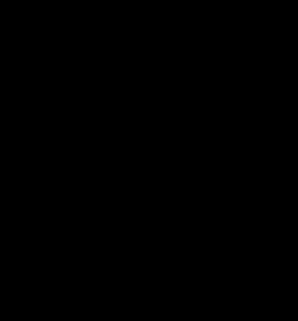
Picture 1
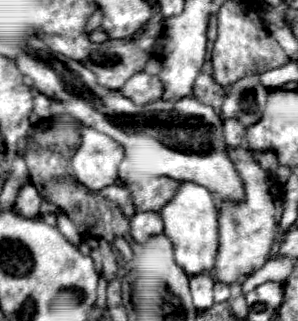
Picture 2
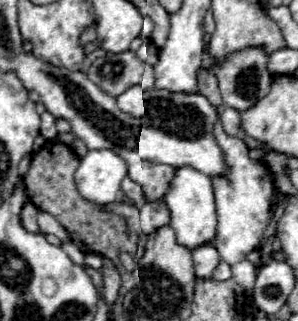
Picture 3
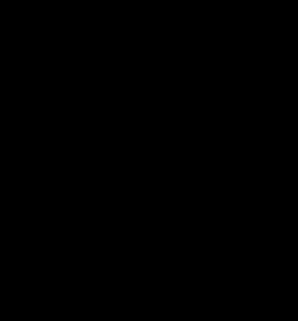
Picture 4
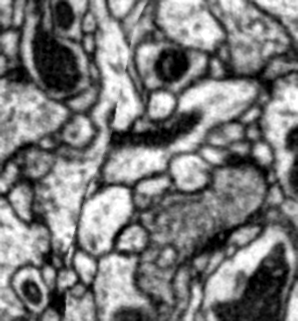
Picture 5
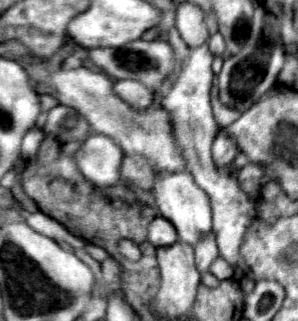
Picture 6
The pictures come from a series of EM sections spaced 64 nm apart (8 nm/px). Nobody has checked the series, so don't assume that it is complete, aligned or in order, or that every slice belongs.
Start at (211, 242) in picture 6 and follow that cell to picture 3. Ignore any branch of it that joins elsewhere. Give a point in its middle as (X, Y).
(206, 258)

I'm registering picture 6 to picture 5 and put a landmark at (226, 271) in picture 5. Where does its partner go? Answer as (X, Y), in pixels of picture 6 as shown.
(67, 258)

